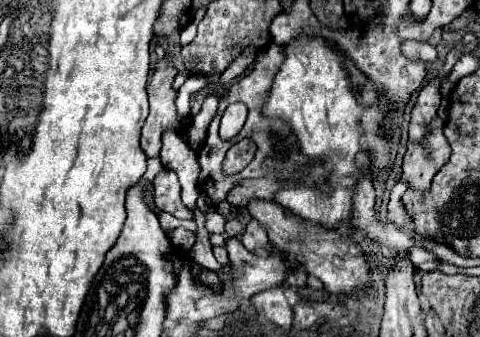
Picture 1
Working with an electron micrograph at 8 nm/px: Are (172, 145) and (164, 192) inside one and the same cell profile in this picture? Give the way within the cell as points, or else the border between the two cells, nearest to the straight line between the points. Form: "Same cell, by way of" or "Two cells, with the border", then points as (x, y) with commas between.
Two cells, with the border (166, 168), (170, 168), (173, 172), (175, 172), (175, 174), (177, 174), (182, 188), (183, 204), (185, 204), (185, 206), (188, 209), (193, 210)

